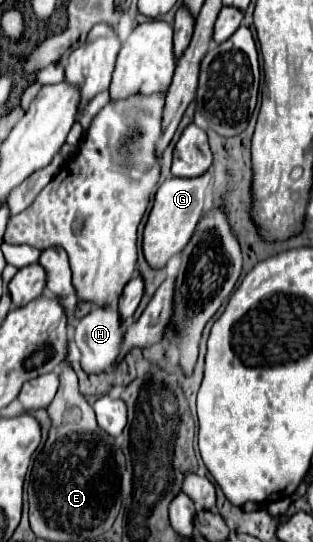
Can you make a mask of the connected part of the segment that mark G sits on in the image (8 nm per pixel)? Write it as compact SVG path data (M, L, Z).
M204 173L202 177L196 177L196 179L170 177L158 187L152 211L148 215L148 221L146 221L146 227L142 233L142 253L152 269L162 269L172 255L180 253L186 247L186 243L192 237L196 223L204 211L204 195L206 195L208 181L210 181L208 173Z

